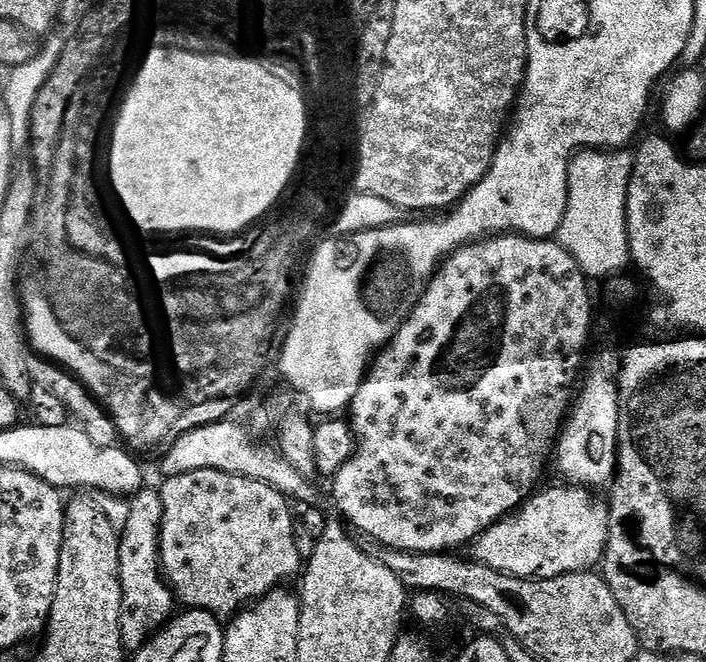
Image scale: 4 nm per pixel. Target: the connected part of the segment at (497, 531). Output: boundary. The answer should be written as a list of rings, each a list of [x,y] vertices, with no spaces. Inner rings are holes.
[[[583,486],[548,488],[528,497],[511,516],[504,516],[494,526],[487,528],[470,545],[471,559],[490,566],[508,576],[523,580],[558,578],[571,572],[595,569],[604,559],[604,547],[608,545],[608,506],[595,500],[593,493]]]

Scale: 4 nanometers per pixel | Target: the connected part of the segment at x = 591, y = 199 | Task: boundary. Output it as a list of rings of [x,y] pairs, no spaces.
[[[584,150],[572,157],[568,166],[568,205],[564,211],[564,217],[560,222],[558,231],[558,243],[568,251],[574,258],[574,262],[585,276],[595,278],[595,276],[608,276],[607,278],[615,277],[624,267],[629,267],[630,253],[628,251],[628,183],[632,177],[632,162],[633,157],[624,150]]]

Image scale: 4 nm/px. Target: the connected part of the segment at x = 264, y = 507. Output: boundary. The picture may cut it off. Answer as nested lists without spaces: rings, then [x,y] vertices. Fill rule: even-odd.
[[[207,468],[206,470],[194,470],[193,472],[186,472],[184,474],[178,474],[177,476],[169,476],[167,479],[163,481],[164,485],[159,485],[158,491],[160,494],[160,501],[162,502],[162,522],[160,523],[160,551],[158,553],[158,559],[160,561],[160,567],[162,569],[162,575],[170,585],[175,599],[177,601],[180,600],[184,603],[183,607],[188,610],[195,610],[198,612],[209,612],[211,616],[217,618],[231,618],[236,615],[237,612],[245,609],[248,607],[249,604],[257,601],[260,599],[261,596],[265,596],[267,592],[279,589],[281,587],[280,584],[283,580],[288,580],[291,576],[299,577],[302,572],[302,561],[300,555],[298,554],[298,546],[294,542],[294,534],[298,531],[298,524],[297,521],[294,519],[294,512],[292,516],[292,508],[293,505],[290,503],[287,496],[284,496],[278,490],[274,490],[274,486],[270,486],[266,482],[258,482],[254,478],[246,478],[245,476],[239,476],[238,474],[226,474],[222,470],[218,470],[217,468]]]

